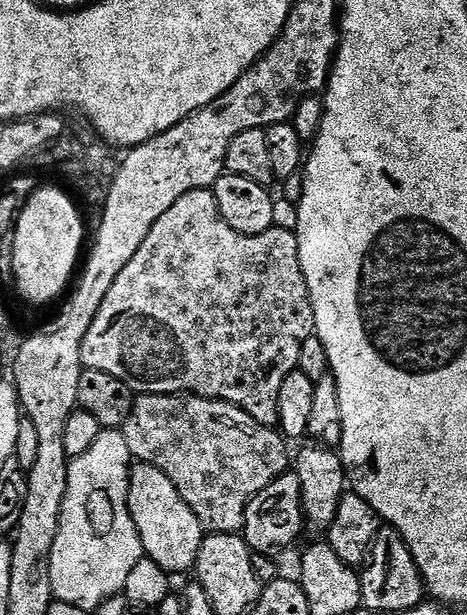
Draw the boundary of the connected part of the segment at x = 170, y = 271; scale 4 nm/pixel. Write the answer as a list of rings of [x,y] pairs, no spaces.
[[[199,188],[190,194],[182,194],[154,226],[138,246],[134,258],[114,278],[90,330],[86,330],[86,338],[82,342],[82,362],[90,370],[106,370],[106,374],[114,374],[114,378],[122,378],[133,390],[153,396],[174,396],[177,394],[191,394],[193,396],[207,396],[209,400],[225,400],[246,410],[258,422],[267,428],[276,428],[280,423],[278,412],[278,390],[282,382],[291,372],[300,366],[302,342],[314,334],[314,310],[310,302],[310,290],[306,286],[306,278],[302,274],[302,262],[298,258],[298,238],[291,227],[280,228],[274,226],[257,236],[238,234],[234,226],[230,226],[222,218],[218,210],[215,191]]]

